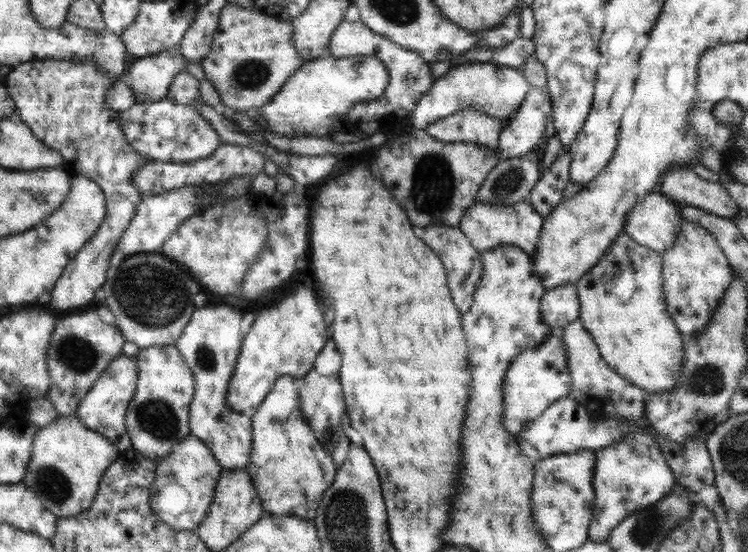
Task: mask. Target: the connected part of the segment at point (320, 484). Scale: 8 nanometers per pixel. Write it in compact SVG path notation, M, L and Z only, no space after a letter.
M292 376L280 377L266 395L258 413L251 418L252 452L244 469L252 478L266 515L296 516L312 521L323 494L334 482L339 465L334 464L302 417L297 386L298 381Z

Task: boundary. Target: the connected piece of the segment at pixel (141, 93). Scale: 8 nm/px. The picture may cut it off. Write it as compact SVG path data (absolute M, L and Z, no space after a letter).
M176 48L138 58L127 76L136 103L166 99L174 77L185 71L187 62Z

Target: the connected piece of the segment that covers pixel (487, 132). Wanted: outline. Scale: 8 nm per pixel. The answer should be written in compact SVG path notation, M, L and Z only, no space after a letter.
M460 109L426 125L425 131L436 140L466 142L486 146L490 152L499 148L502 121L478 109Z

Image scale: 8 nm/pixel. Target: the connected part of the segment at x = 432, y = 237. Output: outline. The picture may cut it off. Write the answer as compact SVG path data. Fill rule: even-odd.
M434 224L434 226L424 226L424 232L420 232L424 241L444 263L447 275L447 286L449 287L451 298L455 308L464 315L470 311L473 304L473 295L478 288L482 277L482 260L480 253L470 244L460 228L444 226L444 224Z

